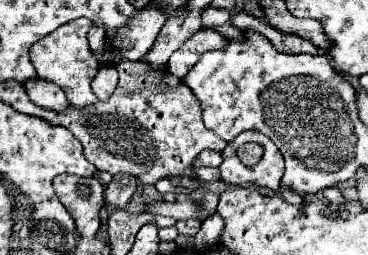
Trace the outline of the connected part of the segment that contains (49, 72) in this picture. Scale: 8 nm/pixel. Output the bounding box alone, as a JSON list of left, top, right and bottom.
[31,18,99,108]

